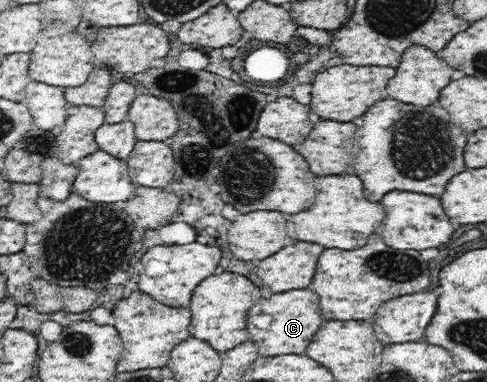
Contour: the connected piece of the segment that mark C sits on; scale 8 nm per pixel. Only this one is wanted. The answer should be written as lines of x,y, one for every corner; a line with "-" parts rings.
291,289
284,293
274,293
268,299
260,299
248,313
248,329
258,345
260,357
274,357
277,355
305,353
306,348
314,339
320,325
319,297
310,289

